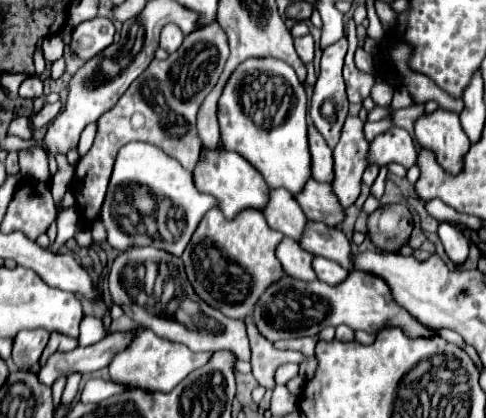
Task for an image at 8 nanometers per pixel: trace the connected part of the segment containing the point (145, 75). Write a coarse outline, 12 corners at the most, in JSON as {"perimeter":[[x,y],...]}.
{"perimeter":[[219,25],[193,31],[101,115],[71,179],[85,223],[119,149],[161,147],[195,169],[197,113],[227,61]]}

